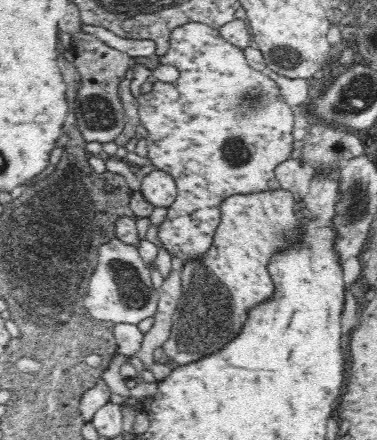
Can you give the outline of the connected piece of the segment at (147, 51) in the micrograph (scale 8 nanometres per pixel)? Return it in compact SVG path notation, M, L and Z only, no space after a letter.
M84 25L83 30L91 33L98 40L104 42L107 46L110 46L122 53L128 54L133 57L154 57L154 49L156 44L152 40L140 40L140 39L126 39L120 37L115 33L112 33L109 29L103 27L92 27Z

